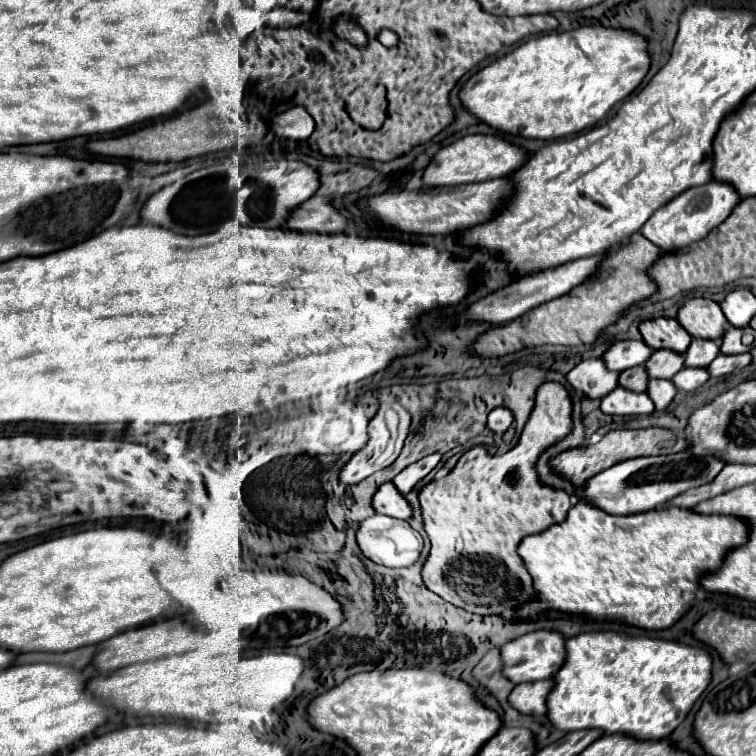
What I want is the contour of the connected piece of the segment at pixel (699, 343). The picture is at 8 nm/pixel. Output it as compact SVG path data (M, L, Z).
M692 338L688 350L684 352L686 362L702 362L702 364L686 364L686 366L702 366L706 368L716 356L720 354L720 348L714 340L702 340L702 338Z

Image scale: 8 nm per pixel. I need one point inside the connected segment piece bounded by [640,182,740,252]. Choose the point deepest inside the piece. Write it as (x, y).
(689, 217)

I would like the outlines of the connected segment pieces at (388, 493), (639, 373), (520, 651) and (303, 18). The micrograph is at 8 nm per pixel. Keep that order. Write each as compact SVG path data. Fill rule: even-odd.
M384 482L376 490L376 494L372 498L372 508L374 508L376 514L384 514L384 516L390 516L390 518L408 520L412 516L412 508L404 500L404 496L394 488L392 482Z
M634 366L632 370L624 370L618 376L618 386L632 392L646 392L646 382L648 382L648 374L644 366Z
M536 630L530 634L524 634L512 642L506 642L500 648L502 656L502 674L512 684L524 684L524 682L536 682L536 680L550 680L564 664L564 636L552 630Z
M276 8L276 10L268 12L266 24L268 26L276 26L276 28L300 26L300 24L310 24L310 16L308 14L302 14L302 12L288 10L288 8Z

